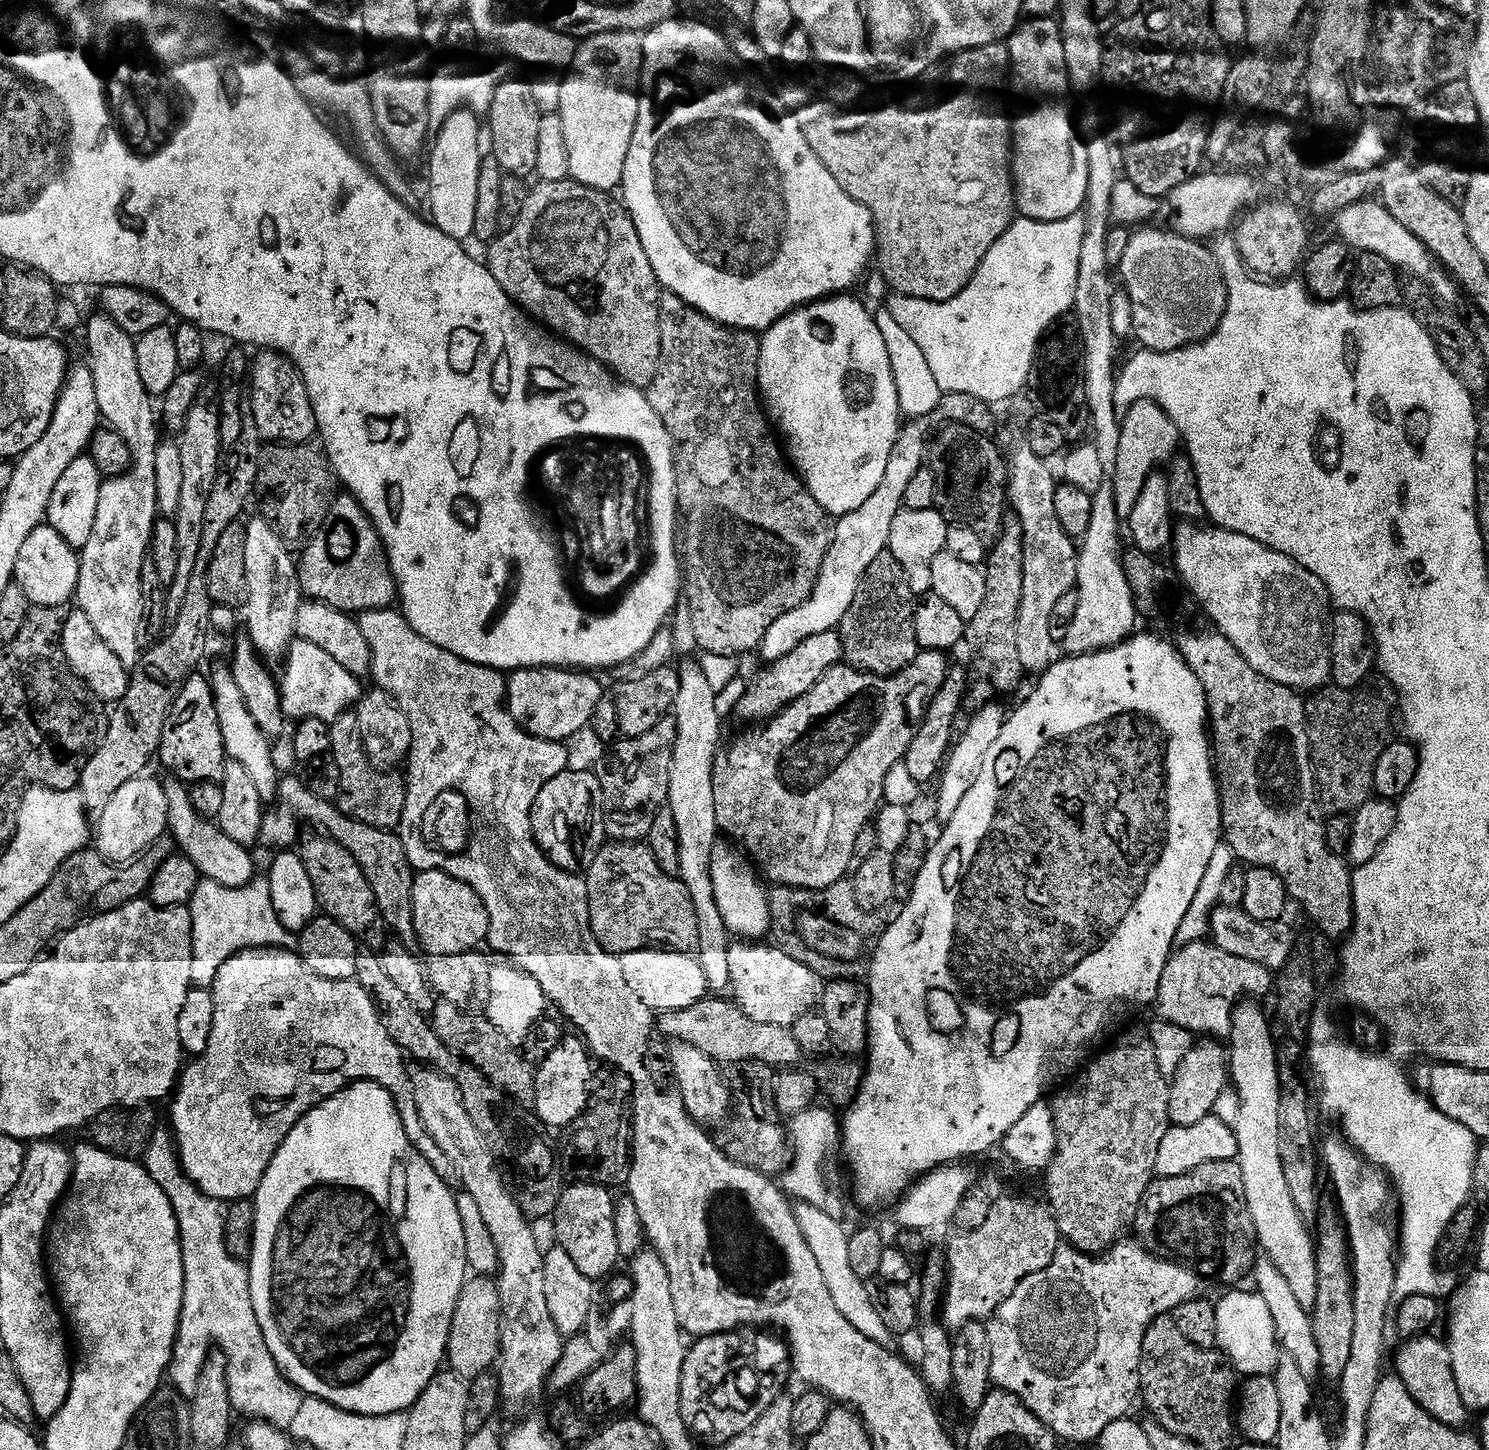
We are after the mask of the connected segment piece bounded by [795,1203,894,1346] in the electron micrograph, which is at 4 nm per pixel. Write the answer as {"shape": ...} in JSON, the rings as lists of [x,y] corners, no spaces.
{"shape":[[[797,1203],[795,1209],[798,1226],[806,1238],[806,1246],[810,1246],[814,1259],[822,1270],[822,1279],[830,1289],[830,1298],[834,1298],[834,1306],[838,1306],[838,1310],[845,1316],[846,1322],[854,1326],[854,1330],[866,1334],[866,1338],[874,1342],[885,1346],[891,1345],[894,1340],[893,1334],[890,1330],[886,1330],[878,1310],[874,1310],[874,1306],[870,1303],[866,1281],[858,1278],[858,1274],[854,1274],[854,1265],[850,1262],[849,1229],[844,1229],[837,1217],[826,1214],[818,1206]]]}

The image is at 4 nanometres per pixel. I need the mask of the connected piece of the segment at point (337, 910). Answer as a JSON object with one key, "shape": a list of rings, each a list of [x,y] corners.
{"shape":[[[327,834],[305,835],[298,844],[298,854],[314,882],[314,894],[319,911],[329,916],[338,926],[346,926],[357,944],[368,950],[380,950],[389,943],[390,933],[384,923],[374,890],[354,854]]]}

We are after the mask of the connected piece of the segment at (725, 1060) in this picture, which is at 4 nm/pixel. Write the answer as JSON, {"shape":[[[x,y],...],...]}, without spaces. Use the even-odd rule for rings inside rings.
{"shape":[[[705,998],[694,1006],[678,1012],[662,1012],[658,1016],[658,1032],[669,1036],[669,1041],[694,1046],[706,1058],[721,1066],[742,1062],[762,1062],[773,1070],[792,1070],[805,1055],[798,1046],[791,1028],[769,1026],[766,1022],[754,1022],[741,1008],[726,998]]]}

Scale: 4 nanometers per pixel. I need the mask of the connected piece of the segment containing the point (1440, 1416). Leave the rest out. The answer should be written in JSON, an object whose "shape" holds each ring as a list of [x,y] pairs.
{"shape":[[[1425,1334],[1408,1338],[1395,1349],[1396,1372],[1400,1375],[1403,1391],[1416,1399],[1416,1405],[1436,1420],[1460,1422],[1470,1416],[1470,1410],[1458,1394],[1458,1386],[1452,1369],[1452,1359],[1447,1343],[1443,1339],[1435,1340],[1435,1335]]]}

